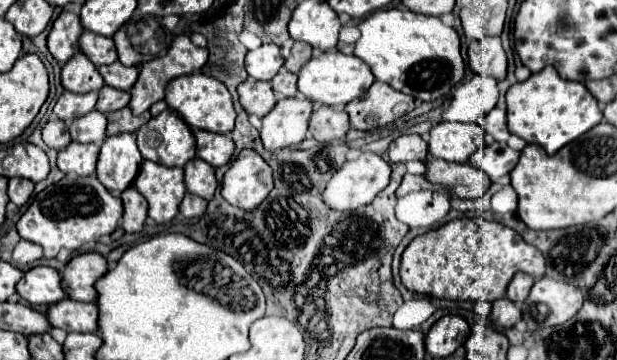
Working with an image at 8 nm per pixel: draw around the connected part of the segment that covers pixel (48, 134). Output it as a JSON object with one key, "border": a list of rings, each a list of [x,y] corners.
{"border":[[[51,119],[43,125],[43,141],[53,149],[65,149],[65,145],[71,143],[71,135],[67,131],[67,125],[61,119]]]}

